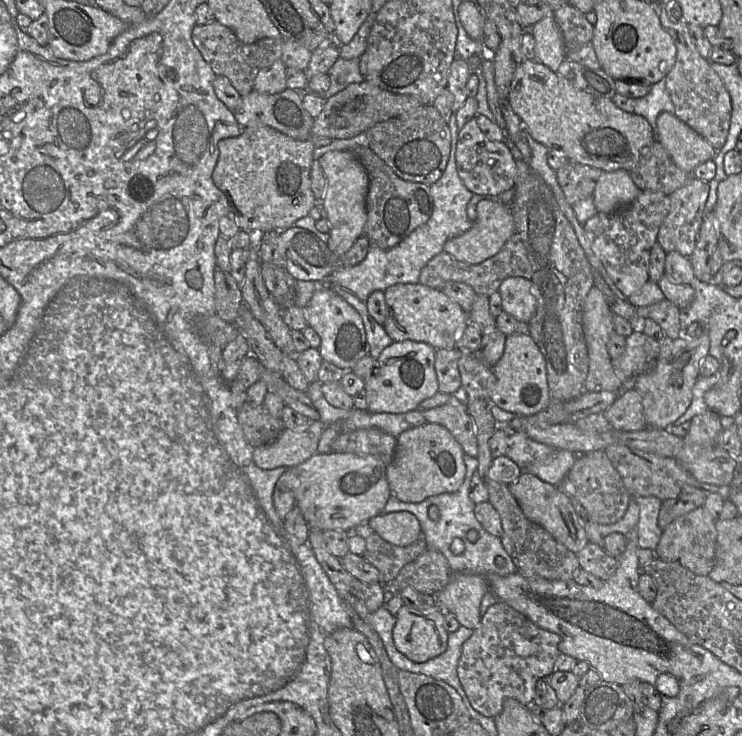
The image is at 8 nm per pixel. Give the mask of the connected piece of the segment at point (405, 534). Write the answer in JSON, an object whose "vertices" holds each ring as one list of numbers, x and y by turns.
{"vertices":[[408,511,381,513,370,519,369,525,383,540,401,547,423,535,417,517]]}

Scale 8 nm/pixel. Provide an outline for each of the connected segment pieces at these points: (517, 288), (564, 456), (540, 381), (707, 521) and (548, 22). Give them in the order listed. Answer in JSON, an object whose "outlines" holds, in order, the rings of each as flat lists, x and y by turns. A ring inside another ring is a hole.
{"outlines":[[[519,276,506,278,499,287,503,311,519,321,528,323,536,311,536,298,531,292,531,281]],[[566,449,553,451,543,460,535,460,527,465,524,472,531,473,552,485,559,485,573,467,577,454]],[[529,334,506,335,505,349,500,360,492,367,496,377,489,401,503,410,514,413,516,416,530,416,546,409,552,401,547,382,545,359,533,338]],[[699,507,676,518,662,531,655,549,655,557,678,562,695,575,707,576,715,564,716,543,715,519,704,507]],[[548,15,533,25,532,35,535,38,535,60,557,72,566,55,563,36,554,15]]]}

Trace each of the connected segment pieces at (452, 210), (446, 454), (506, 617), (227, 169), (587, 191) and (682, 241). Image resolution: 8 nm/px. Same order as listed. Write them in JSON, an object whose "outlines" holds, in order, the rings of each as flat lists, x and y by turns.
{"outlines":[[[453,111,448,126,451,134,451,149,447,166,442,176,432,185,430,193,433,199,433,211,429,220,412,231,398,245,390,249,382,249,370,245,366,257,358,264,335,270,323,283,333,292,340,295,361,316,366,339,369,345,369,355,377,359,381,352,393,343,383,326,377,323,368,313,367,299,374,291,385,291,395,284,419,283,422,268,437,254,444,251,447,240,461,235,471,228,473,221,467,217,467,204,474,195,462,183,456,170,456,145,458,132,456,112]],[[426,422,409,428,397,437,393,459,386,469,392,495,409,503,419,503,428,497,456,492,466,473,464,451,443,426]],[[498,601,491,605,482,616,479,626,473,630,472,636,463,644,457,666,458,678,472,707,486,717,495,718,501,713,507,698,514,698,530,706,537,681,555,671,555,662,560,654,559,642,558,634,538,627,506,603]],[[263,125,243,128,239,136,218,142,219,156,212,180,227,196,240,229,258,234,281,231,308,216,317,201,310,187,314,148,311,139,296,140]],[[567,161,556,171,557,181,567,202,576,202,593,196,596,183,604,171,575,161]],[[690,177,681,188,669,195,670,208,657,235,657,242,666,253,676,251,690,258,705,216,705,204,709,195,709,182]]]}

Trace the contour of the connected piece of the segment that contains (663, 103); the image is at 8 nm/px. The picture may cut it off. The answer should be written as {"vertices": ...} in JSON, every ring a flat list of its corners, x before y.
{"vertices":[[665,79,651,85,650,92,636,99,634,113,643,116,650,123,654,141,659,141,657,119,660,113,666,111,674,114,674,105,666,88]]}

